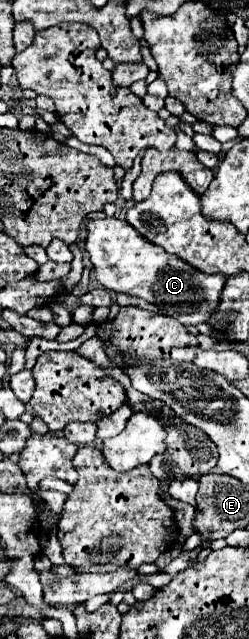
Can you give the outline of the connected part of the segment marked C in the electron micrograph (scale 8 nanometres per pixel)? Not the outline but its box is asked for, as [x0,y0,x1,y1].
[85,217,225,327]

